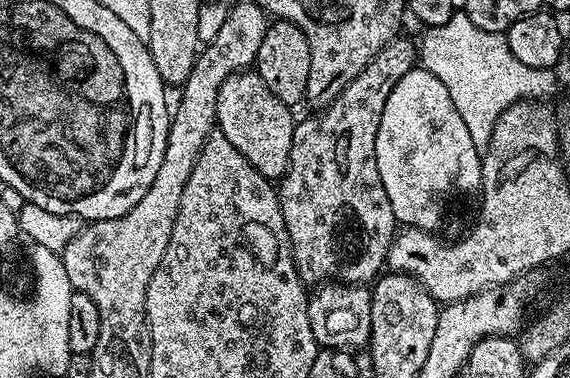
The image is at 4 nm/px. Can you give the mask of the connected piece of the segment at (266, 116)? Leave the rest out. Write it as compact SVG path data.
M244 69L238 75L231 75L217 93L215 122L218 134L223 135L241 153L249 165L270 181L282 180L291 166L291 146L297 122L291 116L292 108L277 101L273 93L261 81L254 70Z

